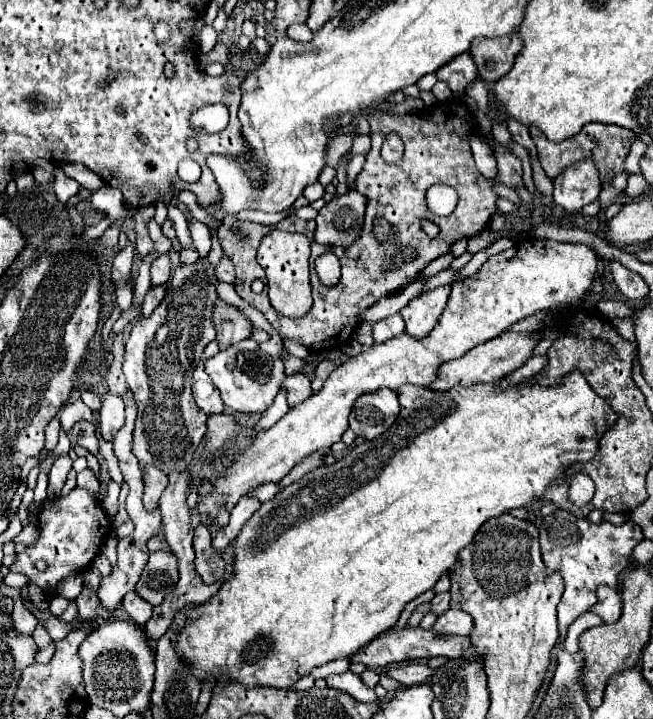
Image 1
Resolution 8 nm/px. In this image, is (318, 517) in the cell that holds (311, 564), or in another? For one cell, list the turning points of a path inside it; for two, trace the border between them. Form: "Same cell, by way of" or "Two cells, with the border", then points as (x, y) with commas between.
Same cell, by way of (315, 565)

